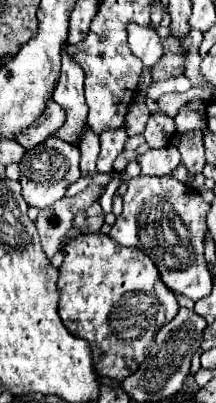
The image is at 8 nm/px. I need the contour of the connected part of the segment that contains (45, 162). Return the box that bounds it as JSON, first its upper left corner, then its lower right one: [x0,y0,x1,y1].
[20,137,80,209]

